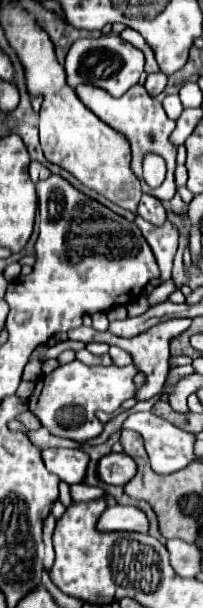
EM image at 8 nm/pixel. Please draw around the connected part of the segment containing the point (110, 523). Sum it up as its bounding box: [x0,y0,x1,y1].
[99,506,149,532]

